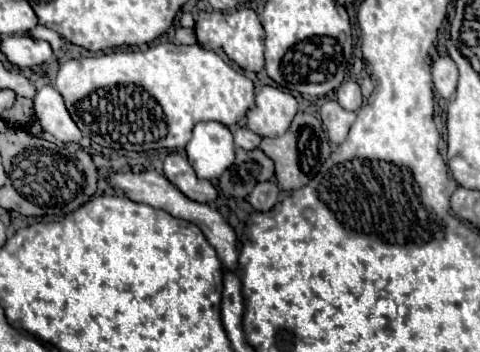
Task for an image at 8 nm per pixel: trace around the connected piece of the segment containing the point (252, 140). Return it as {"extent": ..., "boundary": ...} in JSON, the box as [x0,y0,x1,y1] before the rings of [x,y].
{"extent":[233,125,261,151],"boundary":[[[237,125],[235,131],[233,131],[233,135],[235,135],[235,145],[241,147],[241,149],[251,151],[251,149],[257,149],[259,147],[261,137],[257,133],[253,133],[251,129],[247,129],[247,127],[239,127]]]}

